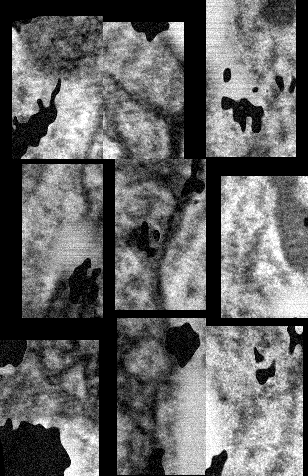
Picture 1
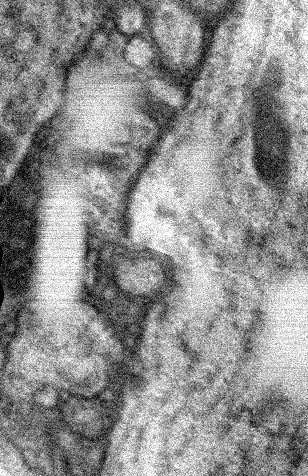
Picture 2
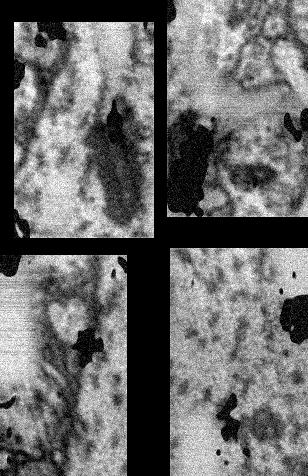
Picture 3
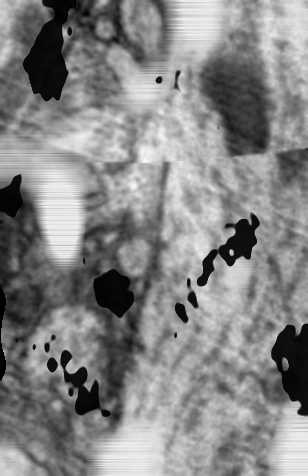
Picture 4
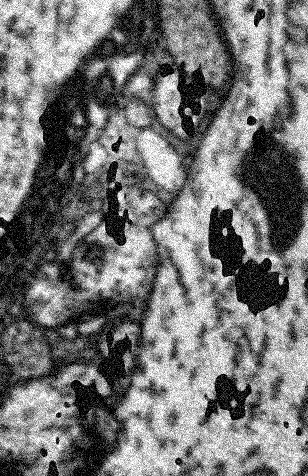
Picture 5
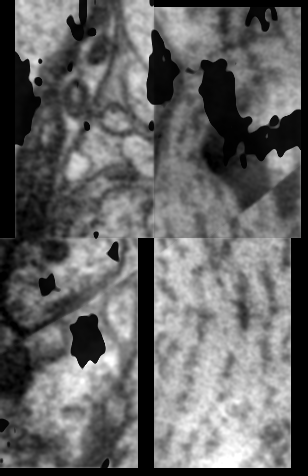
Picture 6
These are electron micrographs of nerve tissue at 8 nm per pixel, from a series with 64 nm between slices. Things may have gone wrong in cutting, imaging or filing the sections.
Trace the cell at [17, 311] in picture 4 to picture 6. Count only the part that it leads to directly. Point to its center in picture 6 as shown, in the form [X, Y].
[5, 374]

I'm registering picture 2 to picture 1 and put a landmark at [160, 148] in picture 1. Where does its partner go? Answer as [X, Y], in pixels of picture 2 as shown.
[190, 53]

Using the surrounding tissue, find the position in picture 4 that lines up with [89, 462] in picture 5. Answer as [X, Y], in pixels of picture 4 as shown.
[110, 379]

